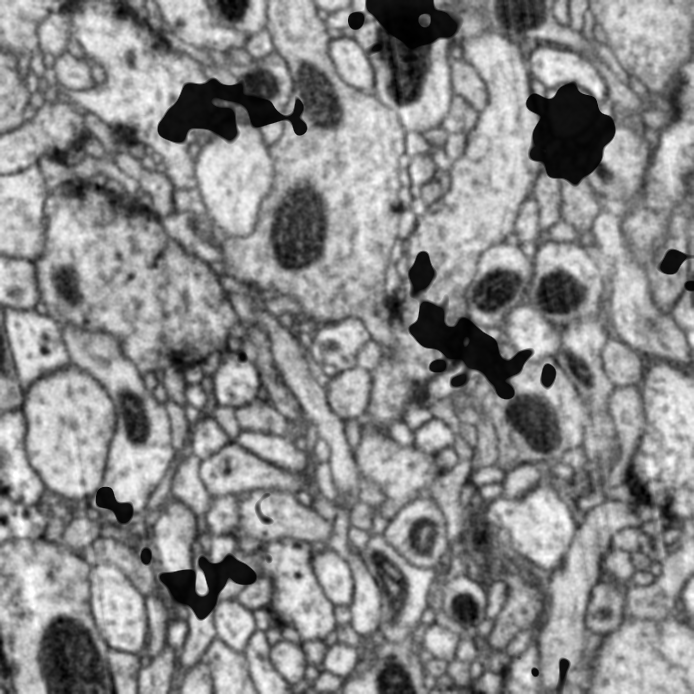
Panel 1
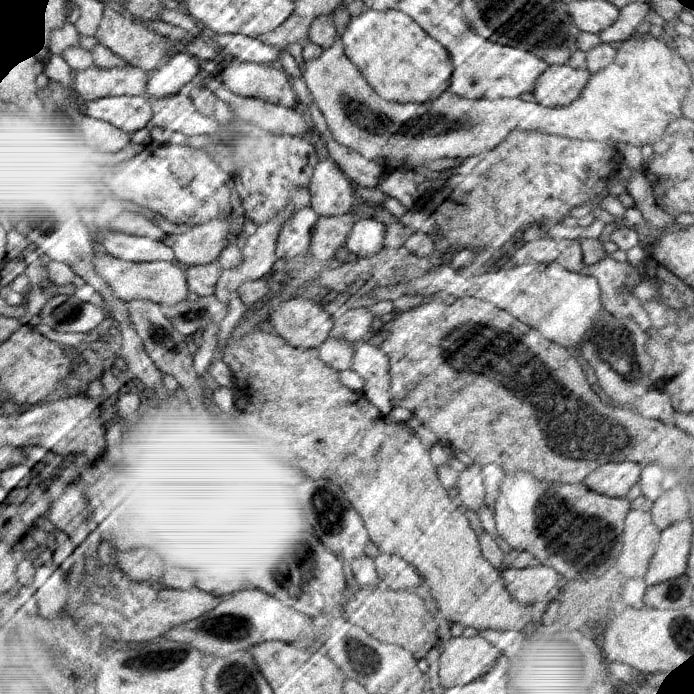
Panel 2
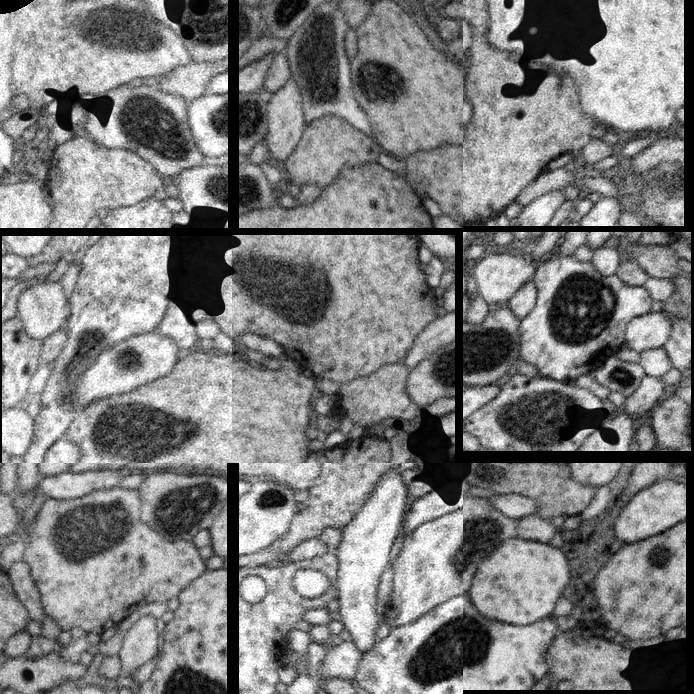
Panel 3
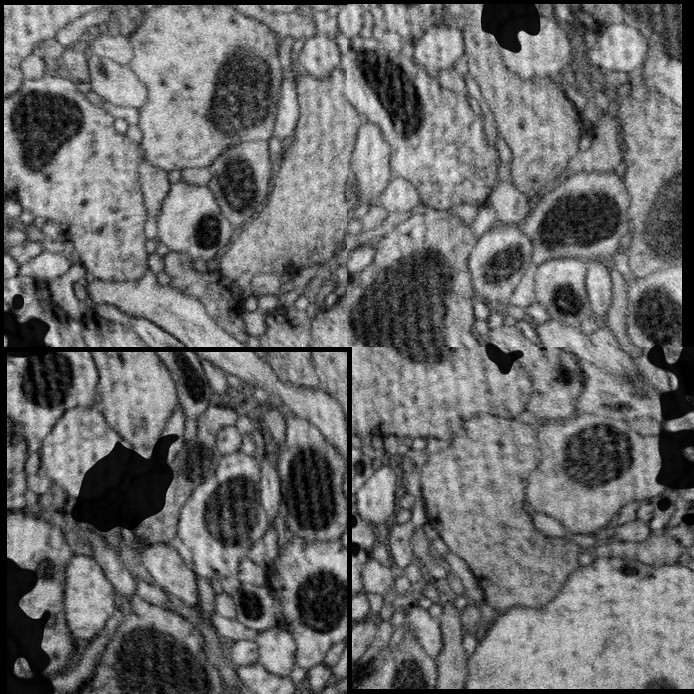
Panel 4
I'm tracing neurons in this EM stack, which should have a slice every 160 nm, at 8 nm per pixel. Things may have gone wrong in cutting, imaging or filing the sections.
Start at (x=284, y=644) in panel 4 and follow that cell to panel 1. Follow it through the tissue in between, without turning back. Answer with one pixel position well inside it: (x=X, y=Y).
(x=289, y=660)

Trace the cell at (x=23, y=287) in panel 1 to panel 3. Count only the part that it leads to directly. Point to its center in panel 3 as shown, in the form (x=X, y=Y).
(x=368, y=537)

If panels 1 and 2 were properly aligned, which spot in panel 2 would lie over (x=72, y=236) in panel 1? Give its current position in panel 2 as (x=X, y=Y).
(x=579, y=153)

